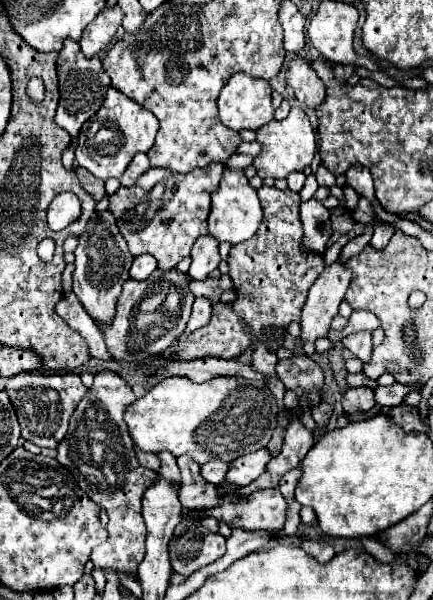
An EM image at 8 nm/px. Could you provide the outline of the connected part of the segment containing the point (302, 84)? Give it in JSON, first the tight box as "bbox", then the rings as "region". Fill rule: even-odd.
{"bbox":[287,58,325,108],"region":[[[295,58],[287,68],[287,84],[295,90],[295,98],[301,106],[317,108],[325,100],[325,84],[319,80],[309,62]]]}

